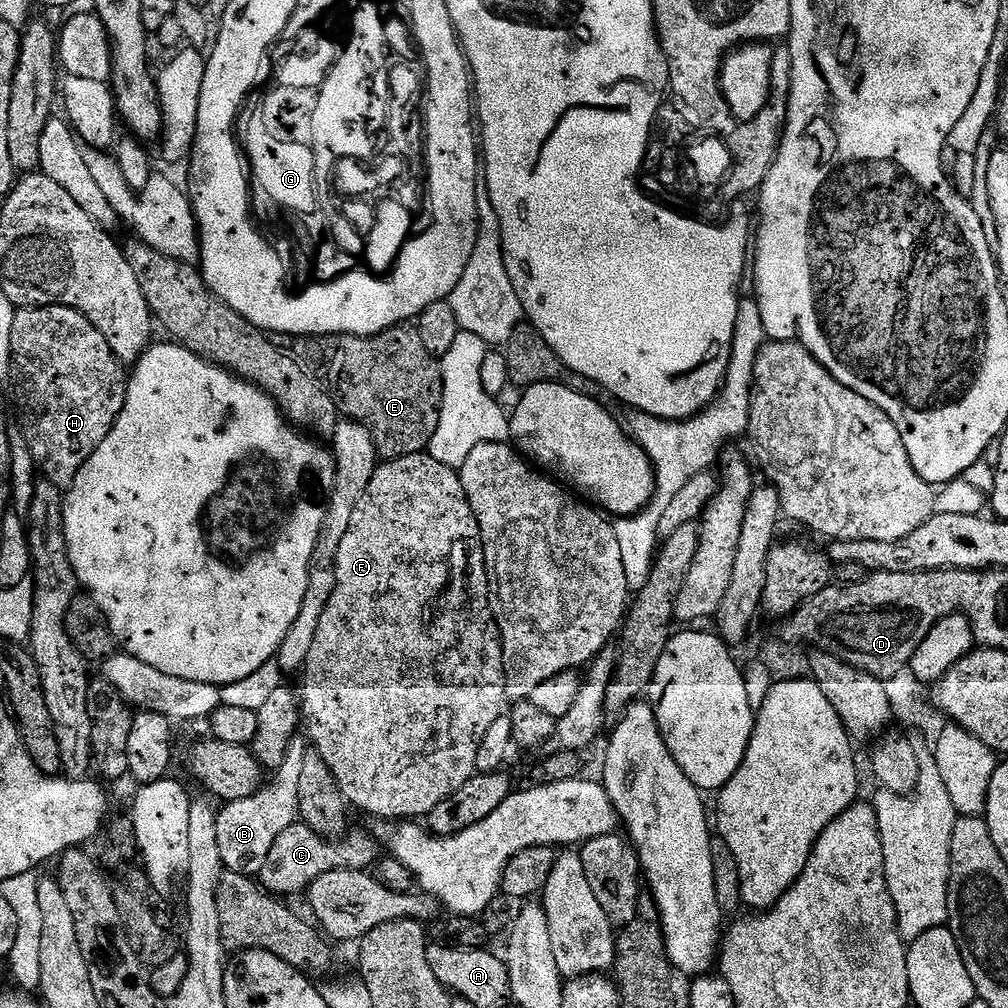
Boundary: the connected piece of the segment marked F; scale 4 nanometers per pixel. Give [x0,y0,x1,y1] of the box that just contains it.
[302,451,506,822]

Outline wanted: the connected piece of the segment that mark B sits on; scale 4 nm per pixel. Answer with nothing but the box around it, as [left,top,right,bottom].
[218,738,306,877]

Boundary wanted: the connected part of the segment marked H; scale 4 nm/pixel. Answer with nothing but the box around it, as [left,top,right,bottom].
[10,304,128,490]

